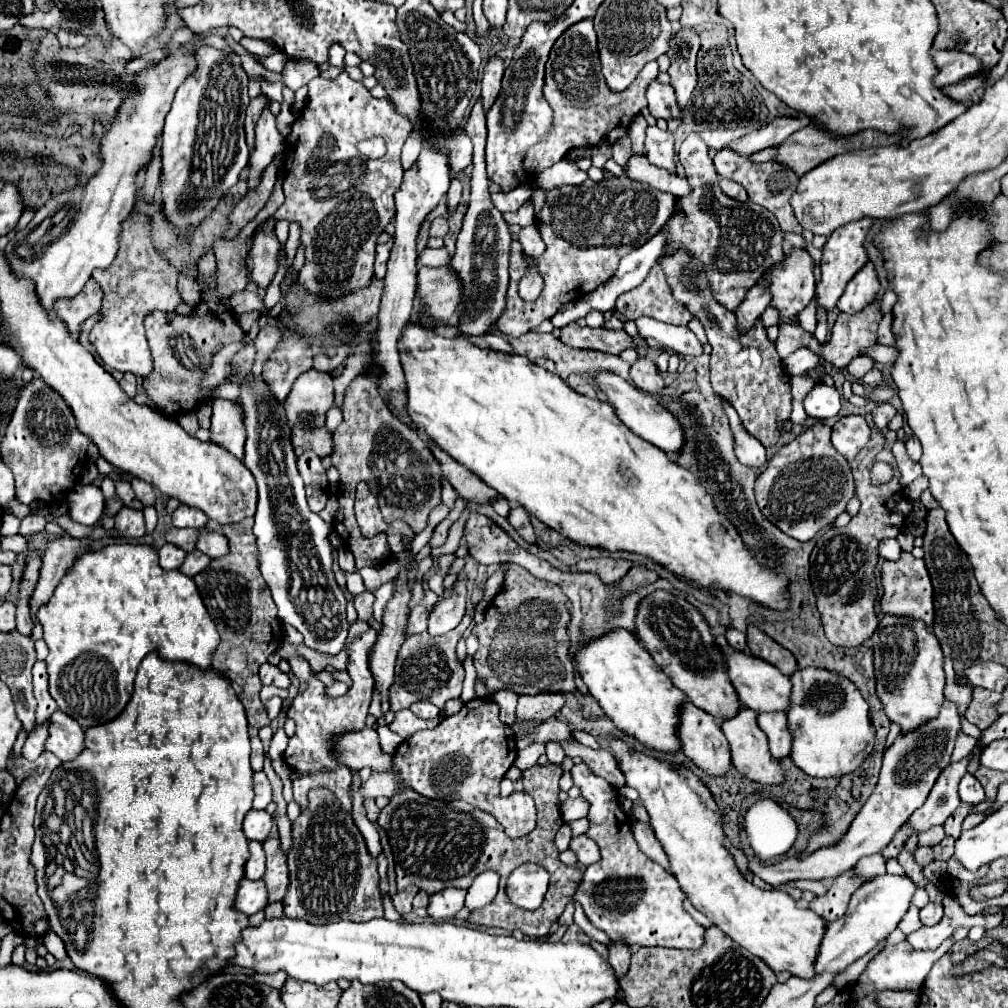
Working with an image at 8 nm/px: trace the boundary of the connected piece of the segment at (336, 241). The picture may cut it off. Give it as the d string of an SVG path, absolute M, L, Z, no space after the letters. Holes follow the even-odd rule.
M342 71L335 79L326 79L318 76L308 83L308 103L306 103L304 111L300 113L300 117L294 121L292 133L288 135L288 139L284 143L284 167L286 167L284 195L286 195L286 201L274 213L274 223L278 219L288 219L288 221L298 221L302 225L300 243L306 245L306 263L300 269L300 283L306 289L310 289L314 293L328 295L328 297L340 297L340 295L346 295L348 291L354 291L354 289L360 289L360 287L368 285L368 281L374 277L374 247L376 247L378 235L384 231L384 227L390 223L390 219L394 217L394 211L396 211L394 193L398 191L398 187L402 183L402 175L404 175L404 169L400 165L400 149L402 149L402 145L404 145L404 141L408 139L410 133L412 133L412 121L406 115L400 115L390 99L376 99L376 97L372 97L370 91L362 83L351 79L346 71ZM372 137L382 137L386 141L386 147L388 147L386 155L380 157L380 159L360 159L360 151L356 149L356 145L360 141L372 139Z

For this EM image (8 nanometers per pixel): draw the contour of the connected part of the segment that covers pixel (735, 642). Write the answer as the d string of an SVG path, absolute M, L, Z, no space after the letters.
M728 627L726 629L726 639L728 643L738 649L738 651L746 651L746 635L742 631L738 631L736 627Z

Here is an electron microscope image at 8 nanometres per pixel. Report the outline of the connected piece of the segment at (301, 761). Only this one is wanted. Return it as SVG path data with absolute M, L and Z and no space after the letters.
M368 631L364 635L358 635L352 645L350 645L350 661L348 661L348 673L352 677L352 687L344 697L328 697L324 683L318 679L318 673L314 673L308 665L308 661L304 657L290 657L290 667L292 673L298 677L298 681L306 687L304 691L300 691L290 709L288 709L288 717L296 721L296 733L294 737L290 737L288 749L284 753L284 761L296 769L300 773L300 777L296 777L292 781L294 787L294 801L300 805L300 811L308 809L308 793L316 787L326 787L330 789L336 799L340 801L340 807L350 813L352 811L352 799L348 797L348 785L352 781L352 773L350 767L346 767L340 759L338 753L334 751L334 745L338 743L338 739L342 739L346 733L352 731L362 731L366 727L366 715L368 715L368 707L372 701L372 689L374 689L374 677L368 669L368 659L366 653L368 649L374 645L376 641L376 631Z

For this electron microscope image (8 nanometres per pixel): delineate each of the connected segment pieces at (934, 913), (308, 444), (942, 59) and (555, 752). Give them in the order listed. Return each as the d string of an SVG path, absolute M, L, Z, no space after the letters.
M928 903L920 909L920 921L922 925L936 925L942 919L942 905L940 903Z
M326 427L316 429L292 428L292 447L294 453L306 453L314 451L318 457L326 457L332 451L332 435L326 431Z
M938 51L934 55L934 63L938 73L934 75L936 87L946 87L958 83L960 79L986 71L986 67L974 57L964 51Z
M548 741L548 743L546 743L546 755L548 755L548 761L550 761L550 763L560 765L560 761L564 759L564 749L562 749L560 743Z

